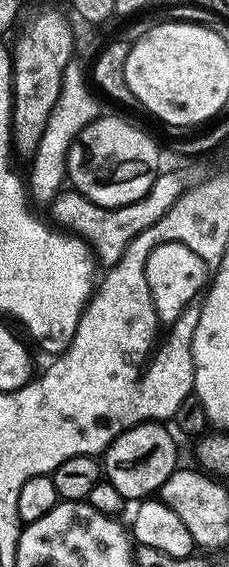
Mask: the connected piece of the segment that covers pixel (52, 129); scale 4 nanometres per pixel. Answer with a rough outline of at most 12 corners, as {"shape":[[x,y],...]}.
{"shape":[[66,67],[31,158],[30,193],[51,203],[68,181],[68,152],[102,113],[89,78]]}

